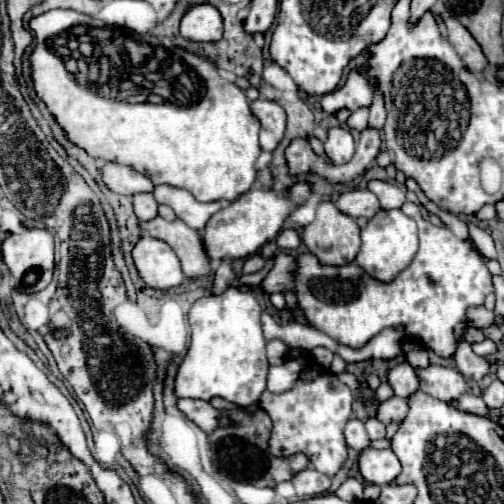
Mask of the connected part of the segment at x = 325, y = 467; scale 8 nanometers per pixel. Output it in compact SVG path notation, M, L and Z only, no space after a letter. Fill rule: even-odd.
M322 371L316 379L298 379L290 391L264 391L258 405L270 415L274 423L268 443L274 457L304 453L320 473L334 477L340 471L348 459L344 427L352 415L352 393L336 375Z

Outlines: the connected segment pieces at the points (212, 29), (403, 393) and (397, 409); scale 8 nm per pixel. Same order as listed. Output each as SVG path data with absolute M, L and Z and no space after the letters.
M196 5L182 17L180 33L190 41L218 41L222 37L222 17L210 5Z
M404 361L404 363L398 363L390 375L388 375L388 383L392 385L394 393L398 397L410 397L414 391L420 389L420 379L418 379L418 373Z
M392 397L392 399L384 401L384 403L380 403L378 413L376 413L376 417L382 423L402 421L406 415L408 415L408 403L406 403L406 399L398 399L398 397Z

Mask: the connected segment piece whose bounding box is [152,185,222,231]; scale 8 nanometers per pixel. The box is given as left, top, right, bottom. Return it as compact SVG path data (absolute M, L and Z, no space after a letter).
M156 185L152 195L156 197L158 203L172 207L176 217L182 219L188 227L192 227L196 231L204 231L210 217L222 209L222 205L218 201L200 203L188 191L170 187L170 185Z

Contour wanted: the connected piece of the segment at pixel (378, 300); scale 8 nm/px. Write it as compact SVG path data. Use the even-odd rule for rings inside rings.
M418 209L414 211L414 219L418 221L420 249L418 249L416 257L412 259L412 263L388 283L370 277L356 263L346 263L346 265L334 267L334 265L322 265L318 261L318 257L312 253L298 255L298 279L296 279L294 293L298 295L300 307L314 329L324 331L326 335L330 335L332 339L336 339L342 345L360 347L366 341L370 341L374 335L378 335L382 329L394 327L394 329L404 329L404 335L408 339L414 337L426 349L432 349L438 357L448 359L456 353L458 339L454 335L454 329L458 323L466 323L468 307L484 305L484 297L494 291L492 273L488 271L484 257L478 251L474 241L458 239L446 227L434 227L432 223L428 223L420 217Z

